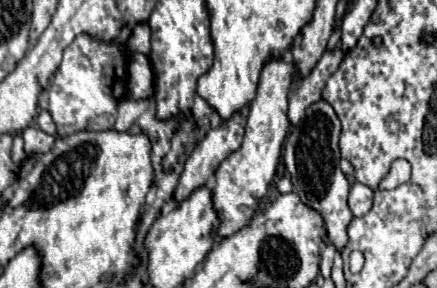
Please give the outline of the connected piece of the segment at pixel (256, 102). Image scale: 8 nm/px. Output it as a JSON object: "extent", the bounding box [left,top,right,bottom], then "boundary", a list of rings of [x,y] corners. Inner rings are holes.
{"extent":[210,58,294,240],"boundary":[[[280,58],[280,60],[270,60],[264,66],[264,70],[260,74],[258,94],[250,104],[250,114],[248,114],[242,146],[238,152],[228,156],[228,160],[224,160],[220,164],[220,168],[216,170],[216,174],[210,182],[214,210],[220,220],[220,226],[216,232],[218,240],[224,240],[250,224],[254,212],[258,210],[262,196],[266,194],[266,190],[274,178],[274,172],[276,172],[276,166],[278,166],[280,154],[282,154],[282,142],[284,142],[284,138],[288,134],[288,126],[290,126],[288,94],[290,94],[292,78],[294,78],[292,62],[286,62]]]}

